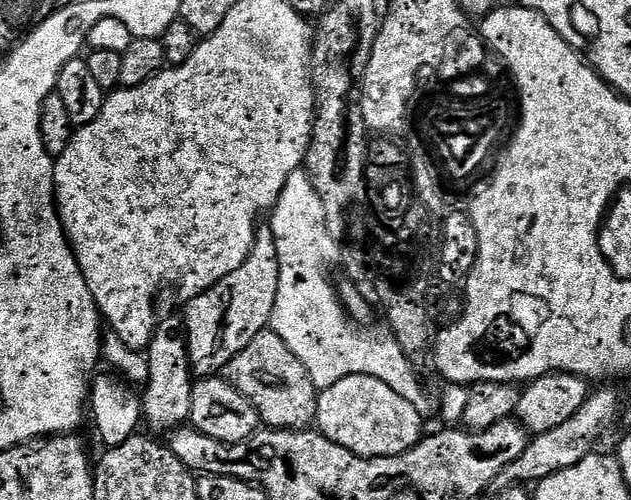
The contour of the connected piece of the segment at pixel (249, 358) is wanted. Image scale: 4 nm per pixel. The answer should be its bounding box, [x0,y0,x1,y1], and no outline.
[225,331,319,431]

